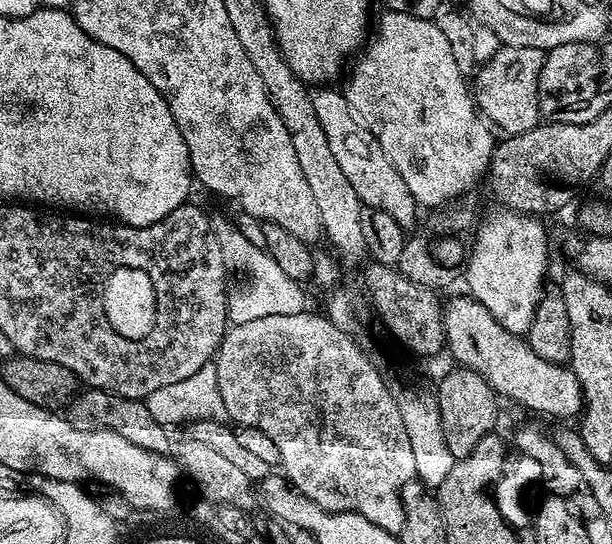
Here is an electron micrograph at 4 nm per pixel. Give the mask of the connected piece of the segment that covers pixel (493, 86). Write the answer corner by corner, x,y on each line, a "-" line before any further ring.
503,45
491,60
482,64
479,78
473,81
473,96
480,114
496,130
504,129
504,134
514,135
540,124
539,80
544,56
542,49

